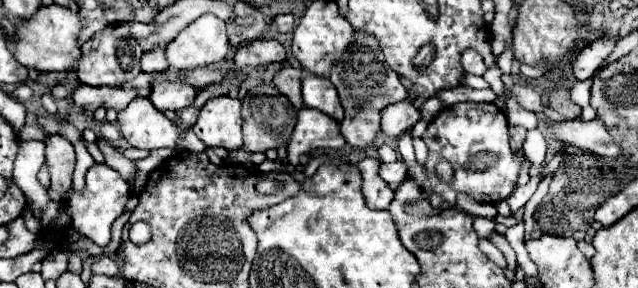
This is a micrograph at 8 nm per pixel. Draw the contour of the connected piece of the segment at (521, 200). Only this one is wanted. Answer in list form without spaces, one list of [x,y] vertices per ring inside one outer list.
[[[530,164],[529,182],[524,187],[522,186],[520,188],[515,188],[512,194],[505,199],[512,212],[524,207],[537,190],[537,187],[541,181],[539,179],[540,168],[541,166],[537,168],[537,166],[535,166],[534,164]]]

